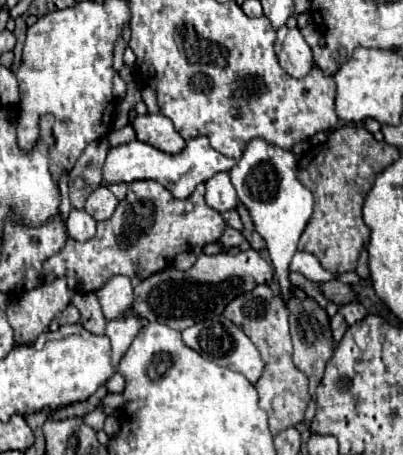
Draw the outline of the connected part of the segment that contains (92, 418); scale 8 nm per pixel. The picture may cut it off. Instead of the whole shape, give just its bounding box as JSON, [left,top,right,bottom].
[84,407,104,431]

